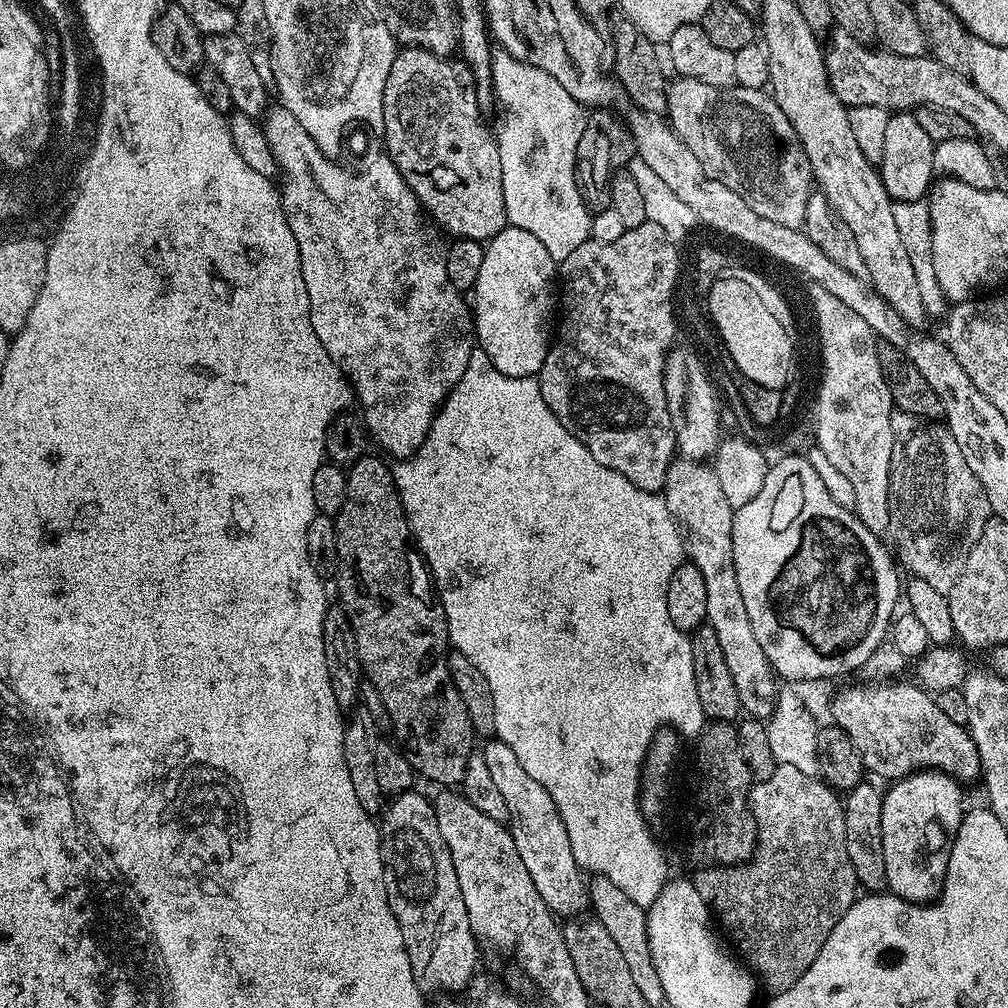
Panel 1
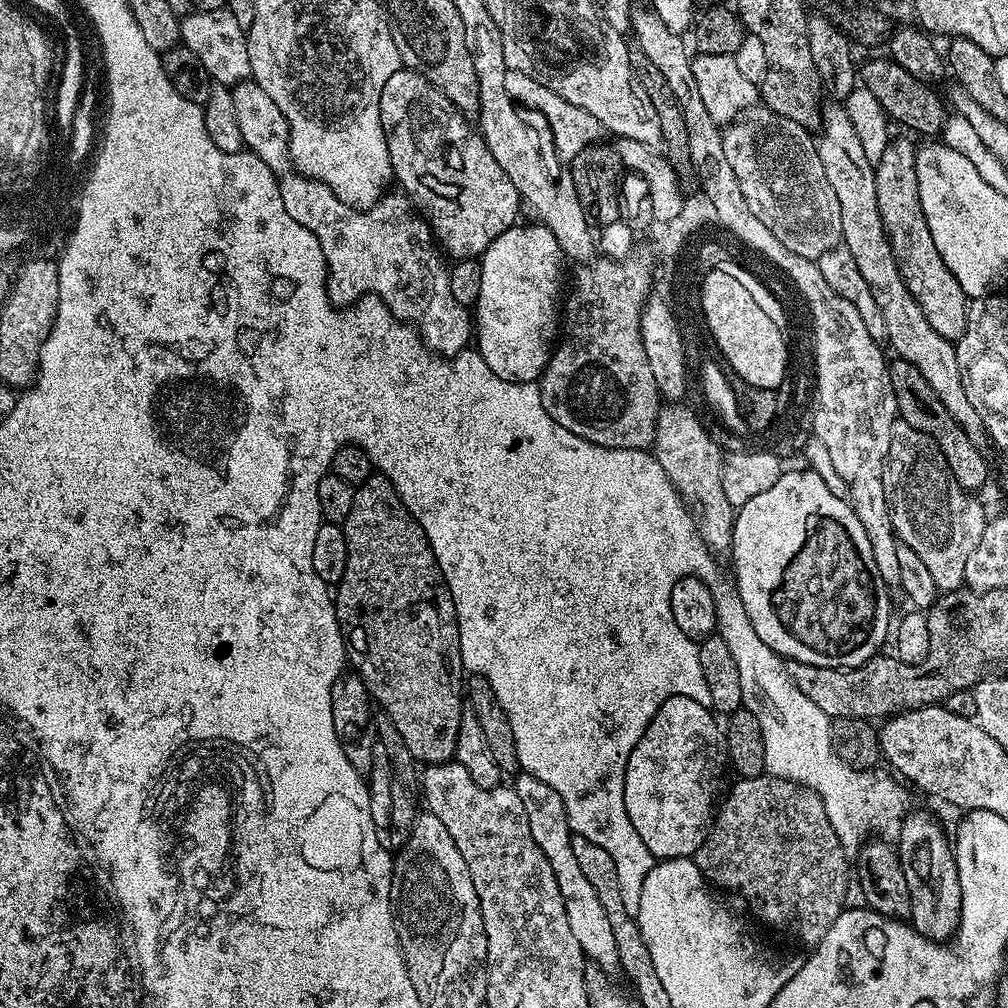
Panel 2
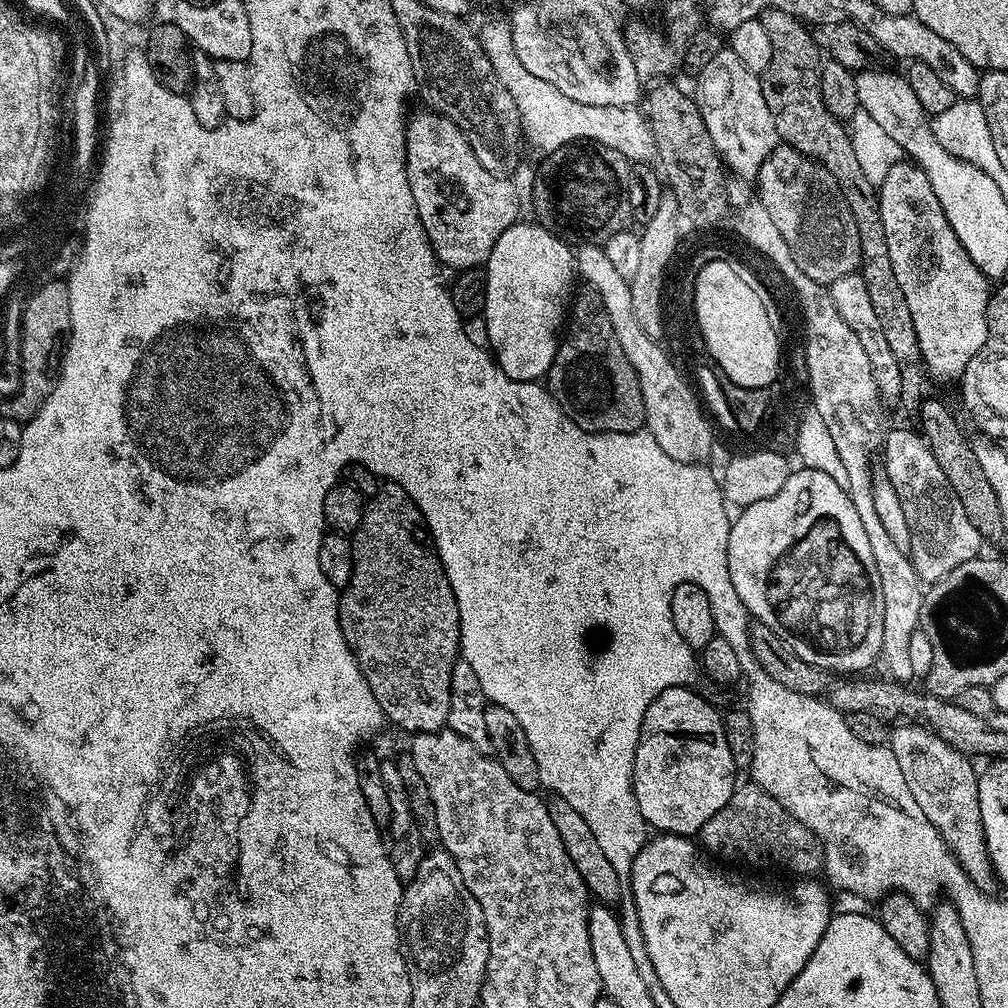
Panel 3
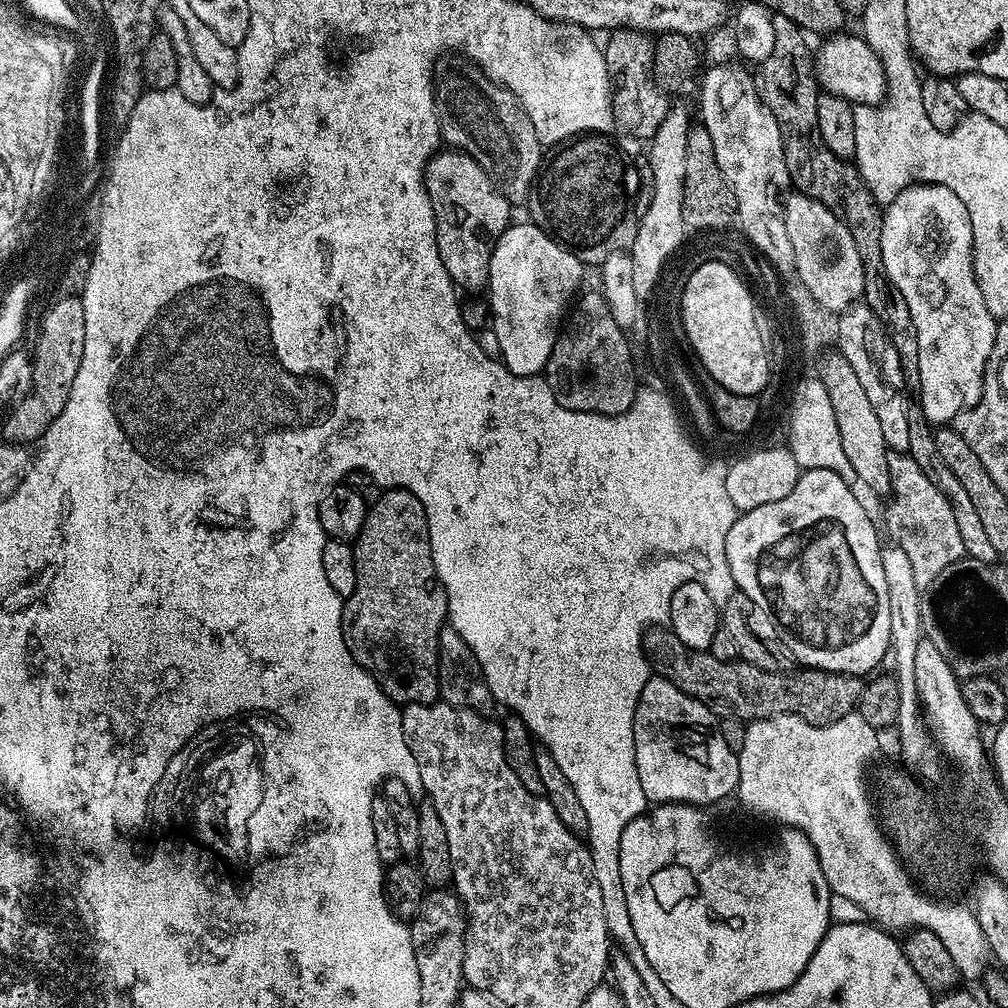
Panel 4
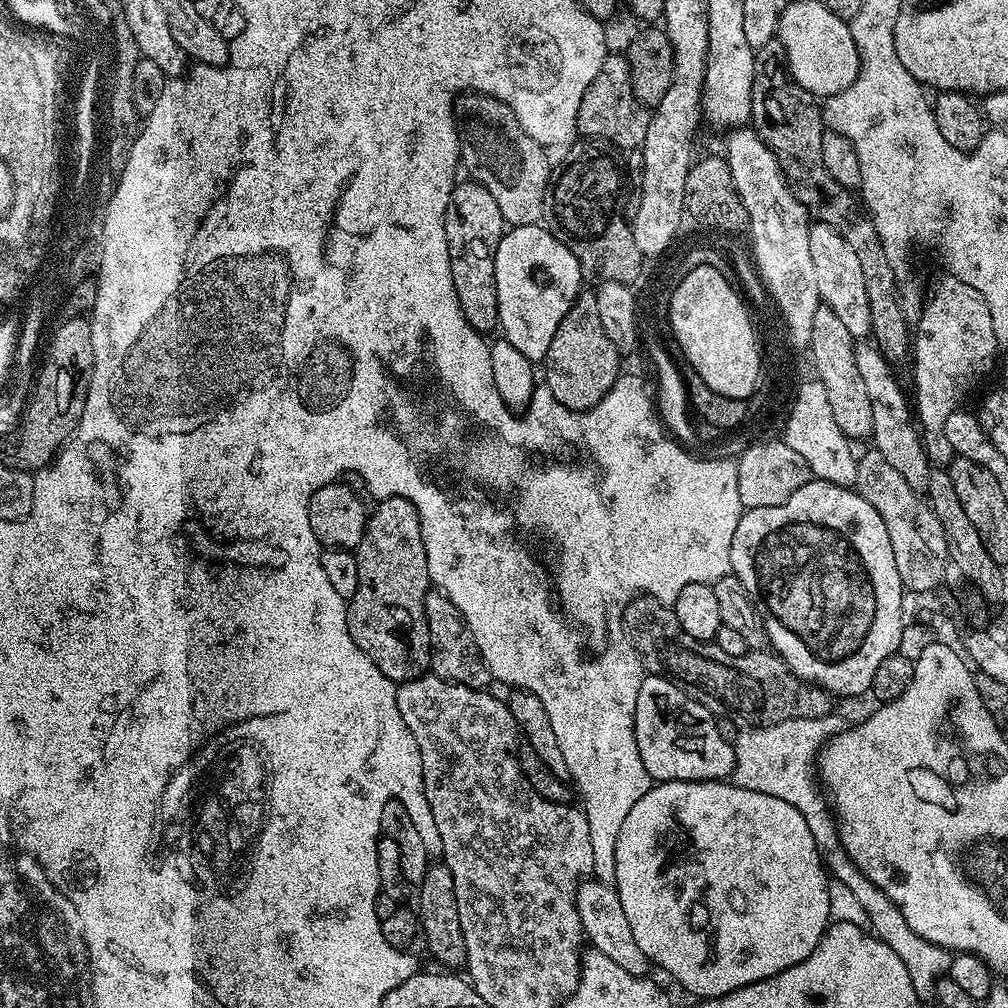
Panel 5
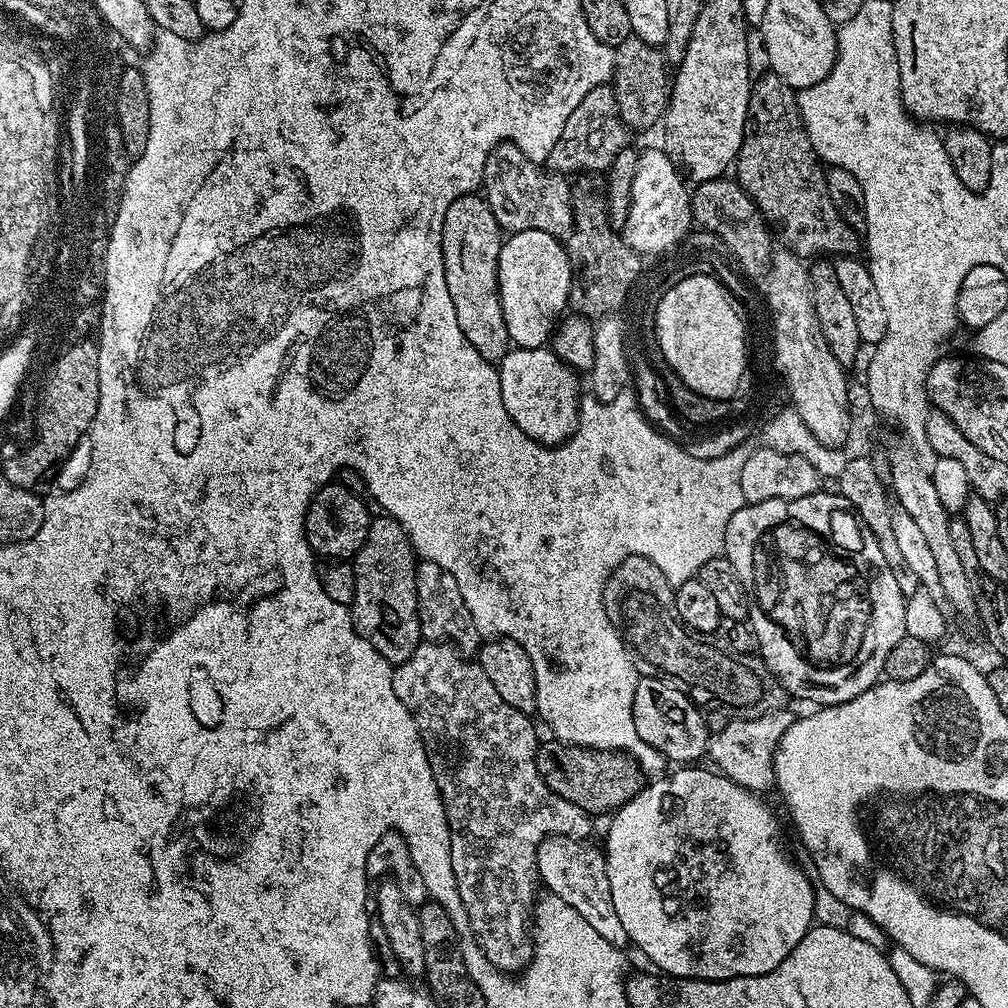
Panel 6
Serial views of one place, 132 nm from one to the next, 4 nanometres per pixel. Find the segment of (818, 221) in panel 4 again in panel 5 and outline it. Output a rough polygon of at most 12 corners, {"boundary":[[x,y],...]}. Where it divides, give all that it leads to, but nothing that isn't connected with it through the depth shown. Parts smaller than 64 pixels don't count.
{"boundary":[[813,223],[810,258],[823,307],[850,334],[872,331],[854,246]]}

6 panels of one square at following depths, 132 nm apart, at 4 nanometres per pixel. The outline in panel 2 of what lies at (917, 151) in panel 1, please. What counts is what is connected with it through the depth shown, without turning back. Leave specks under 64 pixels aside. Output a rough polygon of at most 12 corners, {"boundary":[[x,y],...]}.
{"boundary":[[893,137],[874,166],[879,213],[906,288],[942,338],[970,301],[918,198],[916,150]]}

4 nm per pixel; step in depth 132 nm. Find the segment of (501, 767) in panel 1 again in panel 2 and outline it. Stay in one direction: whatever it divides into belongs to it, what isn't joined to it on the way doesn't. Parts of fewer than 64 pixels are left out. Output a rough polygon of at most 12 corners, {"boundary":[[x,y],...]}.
{"boundary":[[527,774],[514,787],[574,939],[619,973],[606,909],[578,867],[558,790]]}

